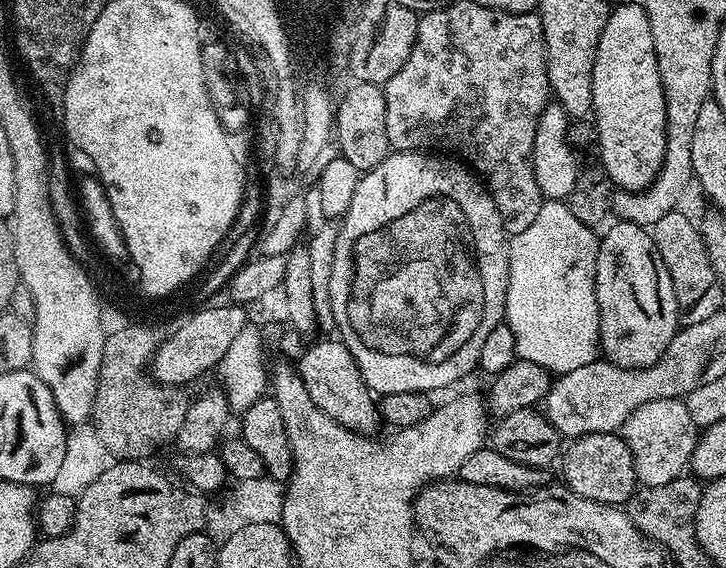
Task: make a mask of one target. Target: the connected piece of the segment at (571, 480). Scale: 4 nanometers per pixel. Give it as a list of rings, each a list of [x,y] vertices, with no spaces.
[[[599,432],[575,437],[572,444],[563,453],[563,483],[574,494],[586,498],[590,502],[624,506],[635,497],[638,491],[636,467],[630,454],[630,446],[623,435],[614,432]]]

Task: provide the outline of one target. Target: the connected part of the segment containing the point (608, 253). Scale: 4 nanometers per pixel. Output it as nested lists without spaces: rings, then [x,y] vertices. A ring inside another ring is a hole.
[[[620,220],[605,236],[601,235],[596,250],[596,301],[600,311],[600,350],[603,359],[623,368],[650,368],[670,346],[677,328],[681,327],[682,306],[676,300],[670,274],[652,241],[651,231],[631,220]]]

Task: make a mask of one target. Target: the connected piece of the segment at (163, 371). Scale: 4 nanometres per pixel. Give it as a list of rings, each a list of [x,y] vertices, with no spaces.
[[[240,306],[224,308],[217,314],[212,308],[204,308],[196,312],[181,328],[176,328],[167,333],[164,339],[159,341],[156,354],[150,365],[151,375],[157,384],[171,384],[173,386],[185,386],[191,380],[199,378],[203,372],[215,369],[223,360],[226,350],[230,350],[230,342],[242,334],[242,330],[250,323],[250,316],[243,312]]]

